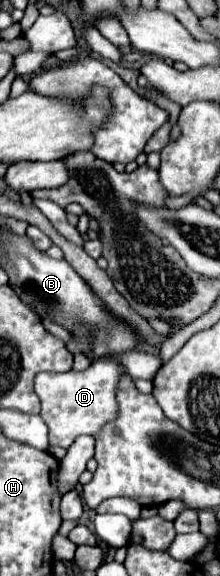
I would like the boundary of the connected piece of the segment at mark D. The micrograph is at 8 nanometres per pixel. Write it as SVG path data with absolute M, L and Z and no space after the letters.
M103 358L93 362L83 372L41 372L35 376L35 392L41 398L41 418L49 426L49 444L69 448L77 436L81 434L97 434L99 428L113 418L117 418L117 380L121 376L121 368Z

